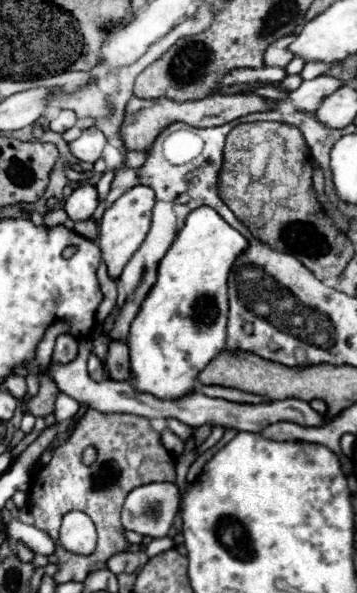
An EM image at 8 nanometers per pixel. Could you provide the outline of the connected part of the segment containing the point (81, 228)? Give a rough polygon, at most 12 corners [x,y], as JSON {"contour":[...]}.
{"contour":[[91,216],[75,222],[75,232],[97,240],[97,220]]}

